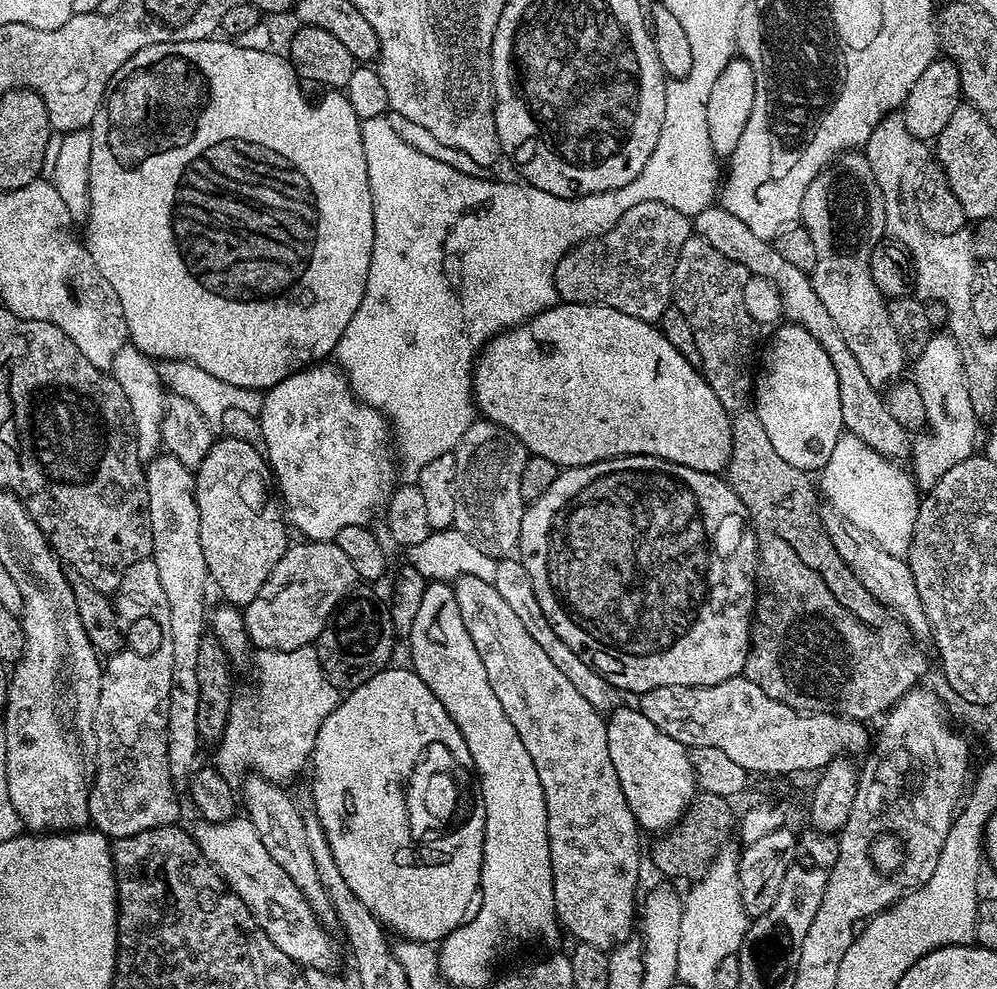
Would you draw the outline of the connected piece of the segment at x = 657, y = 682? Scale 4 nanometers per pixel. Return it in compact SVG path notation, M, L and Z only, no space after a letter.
M619 456L613 460L557 471L550 490L546 490L542 498L531 501L525 507L518 559L526 566L526 574L530 574L538 606L542 606L546 622L554 626L554 634L558 634L558 638L562 638L562 642L566 642L566 646L570 646L570 650L582 658L582 662L589 664L605 684L612 685L621 693L639 694L646 690L658 690L658 686L718 686L718 682L726 682L743 673L744 663L748 661L748 646L758 595L758 584L754 579L758 568L755 563L736 564L736 559L740 552L751 553L753 548L754 537L748 522L748 512L742 506L742 498L734 494L723 475L690 470L690 466L682 466L657 456Z

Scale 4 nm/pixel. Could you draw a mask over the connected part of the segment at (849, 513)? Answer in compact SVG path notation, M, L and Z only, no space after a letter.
M845 434L840 437L828 463L821 469L818 486L823 497L825 494L826 502L836 512L864 533L870 534L887 553L905 557L912 544L921 499L911 473L897 464L889 457L878 455L856 436Z

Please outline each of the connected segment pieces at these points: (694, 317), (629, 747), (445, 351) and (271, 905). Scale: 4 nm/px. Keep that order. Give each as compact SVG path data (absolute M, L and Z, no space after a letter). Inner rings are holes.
M695 234L688 239L686 246L682 246L682 250L676 259L676 269L672 275L672 304L678 310L682 310L683 317L685 317L689 322L698 350L701 352L699 369L704 377L704 380L710 386L710 390L714 390L714 398L718 398L718 402L722 402L722 406L729 414L745 411L745 409L749 407L750 401L754 396L754 369L758 364L758 348L756 352L756 332L758 332L758 326L754 322L754 318L750 318L750 314L746 311L746 301L742 298L742 290L746 287L749 275L750 274L746 270L746 266L742 266L738 262L734 262L730 258L726 258L726 254L722 254L718 250L714 250L714 246L710 246L707 240L703 240L703 238Z
M623 706L617 707L607 717L608 745L610 746L610 762L614 762L618 782L624 785L624 797L628 805L632 807L632 813L637 825L645 833L660 834L672 827L688 808L688 801L696 795L698 789L696 779L692 773L692 761L684 745L674 738L664 736L662 730L654 726L645 718L639 710L632 712Z
M387 115L360 121L362 130L362 150L366 154L366 174L370 182L370 194L374 206L374 246L370 258L370 274L366 278L366 290L360 299L360 305L354 310L350 318L350 326L342 334L334 353L334 360L348 377L348 386L352 389L353 396L361 400L363 404L369 404L371 408L377 408L383 412L389 425L391 435L394 437L394 452L398 457L398 472L405 481L412 482L420 475L420 471L434 458L442 458L447 452L455 453L458 442L462 442L462 434L470 430L473 420L477 419L478 409L476 401L472 398L472 366L480 351L489 340L498 332L507 332L509 328L515 328L517 324L524 323L532 316L544 312L557 303L556 285L552 283L552 275L556 273L556 263L562 259L571 248L581 244L583 240L592 240L600 236L610 226L630 210L630 206L638 206L643 200L653 200L668 204L674 210L681 212L688 208L688 196L684 196L684 188L688 188L688 180L692 180L692 172L708 172L712 168L712 162L718 159L716 151L710 146L710 140L704 140L704 128L662 128L662 134L658 134L658 142L654 142L654 154L642 166L642 174L634 178L626 186L618 190L606 190L598 194L586 194L574 198L562 198L554 194L546 194L546 190L538 190L533 184L517 182L511 184L508 180L483 180L480 176L471 176L412 144L407 144L396 133L394 125L388 121ZM680 136L696 136L696 140L680 140Z
M233 818L226 822L197 823L194 839L202 854L216 867L216 872L227 883L232 893L254 914L258 926L266 930L266 938L286 954L295 964L308 970L328 970L336 960L336 948L332 945L333 933L320 923L320 919L310 910L302 890L294 886L290 874L274 862L274 857L266 850L258 830L247 818Z

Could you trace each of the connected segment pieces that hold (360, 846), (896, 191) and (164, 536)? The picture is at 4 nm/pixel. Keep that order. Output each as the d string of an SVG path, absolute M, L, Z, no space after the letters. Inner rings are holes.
M389 666L383 668L378 674L374 674L374 678L370 678L370 682L362 682L362 686L351 689L337 704L336 708L328 715L326 722L322 722L322 730L318 730L318 738L314 742L314 750L310 757L310 769L312 768L312 800L314 811L317 818L320 819L322 830L326 834L326 842L330 842L330 854L334 854L334 862L338 862L338 870L342 874L342 878L346 878L346 886L350 886L350 890L354 890L354 894L358 898L358 902L362 902L362 906L366 906L366 910L370 910L370 914L374 914L377 920L389 933L397 932L397 937L406 940L417 940L423 944L435 945L437 942L445 940L456 927L464 923L469 915L470 909L473 907L474 901L478 896L480 886L480 871L482 870L482 850L484 849L484 827L486 826L486 810L482 806L482 790L480 784L476 780L476 771L474 770L474 758L470 758L470 750L466 750L466 738L462 738L462 734L458 730L458 726L454 726L454 718L450 718L450 714L446 714L446 706L442 706L442 702L438 702L438 698L434 698L434 694L430 694L430 686L426 686L426 682L422 682L422 678L418 678L418 674L413 672L411 667L396 668L397 666ZM374 743L372 748L372 768L368 768L368 744ZM364 795L369 796L368 805L364 808ZM364 820L376 820L372 824L372 832L376 836L364 836ZM364 848L373 848L380 856L364 856Z
M893 114L884 116L882 122L874 126L874 134L870 134L866 145L866 155L870 170L874 170L874 178L882 190L887 235L902 242L912 255L915 295L925 302L937 300L944 307L946 318L968 318L968 314L974 314L972 283L978 267L971 231L965 227L954 234L934 234L922 226L916 213L916 183L920 171L929 163L929 145L906 130L903 115Z
M161 453L145 465L148 513L150 514L152 554L170 611L173 653L178 658L194 658L208 626L206 586L208 567L202 553L195 496L195 473L171 454Z

